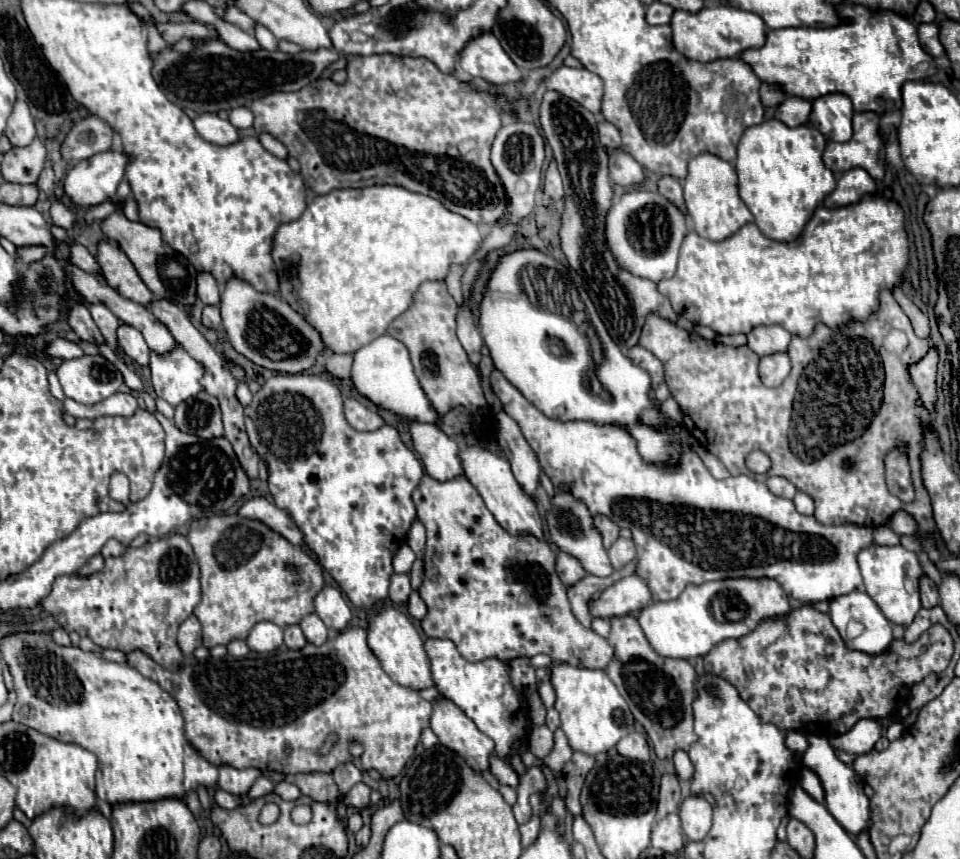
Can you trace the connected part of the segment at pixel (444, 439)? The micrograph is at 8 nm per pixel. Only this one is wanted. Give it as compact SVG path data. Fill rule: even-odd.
M411 424L413 446L427 470L427 474L439 482L463 476L463 464L459 462L459 444L455 438L443 434L435 424Z

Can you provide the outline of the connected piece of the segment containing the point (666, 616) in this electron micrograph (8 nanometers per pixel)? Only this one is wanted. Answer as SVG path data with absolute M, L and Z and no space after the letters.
M729 578L705 582L701 586L687 586L677 600L655 602L641 610L639 624L659 656L665 658L697 658L709 654L719 642L741 638L753 632L761 622L771 618L785 618L791 614L789 598L775 580Z

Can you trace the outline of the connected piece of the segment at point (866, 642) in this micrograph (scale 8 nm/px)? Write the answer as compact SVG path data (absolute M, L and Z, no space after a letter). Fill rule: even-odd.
M855 590L851 594L833 598L829 606L831 606L829 616L849 650L859 650L871 656L887 652L887 646L891 646L893 642L891 624L883 616L879 606L865 592ZM851 618L859 620L865 626L865 632L855 640L847 640L847 622Z

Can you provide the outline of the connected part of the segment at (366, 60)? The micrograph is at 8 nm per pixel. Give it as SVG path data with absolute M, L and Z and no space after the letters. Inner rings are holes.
M375 54L375 56L347 56L347 82L343 86L333 84L331 80L317 80L305 88L301 88L299 92L275 92L275 94L267 94L263 98L257 98L251 104L251 110L255 114L255 122L253 128L257 134L261 132L269 132L271 136L275 136L277 140L281 140L289 154L293 158L299 160L301 164L301 174L305 184L315 192L315 194L327 194L335 188L365 188L371 184L397 184L403 186L411 192L419 192L419 194L427 194L433 196L437 200L441 200L445 204L445 208L449 208L451 212L457 212L461 216L465 216L467 220L475 222L475 224L495 224L497 220L503 218L505 214L505 206L507 206L507 198L505 198L505 190L489 162L489 152L491 152L491 144L495 140L495 134L501 128L501 114L497 110L497 106L485 96L479 94L475 90L471 90L465 82L459 82L453 74L443 74L437 70L437 66L425 58L401 58L401 56L391 56L391 54Z

